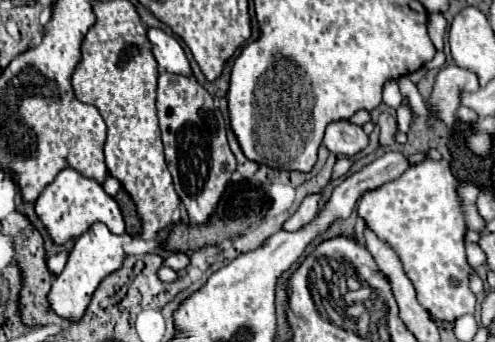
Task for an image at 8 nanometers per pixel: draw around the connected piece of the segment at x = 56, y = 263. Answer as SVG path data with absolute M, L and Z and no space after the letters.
M60 252L60 254L52 256L52 258L48 258L48 270L52 270L52 274L60 274L64 270L66 256L68 256L68 252Z

